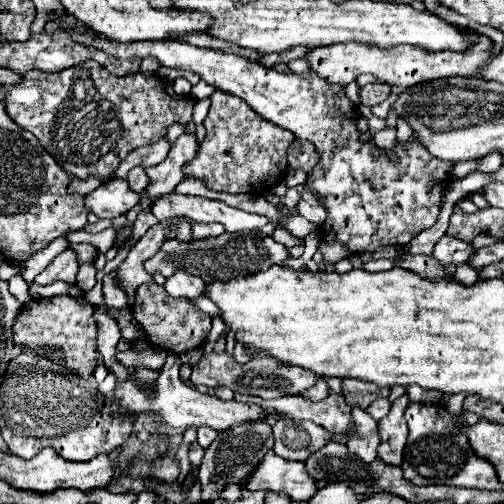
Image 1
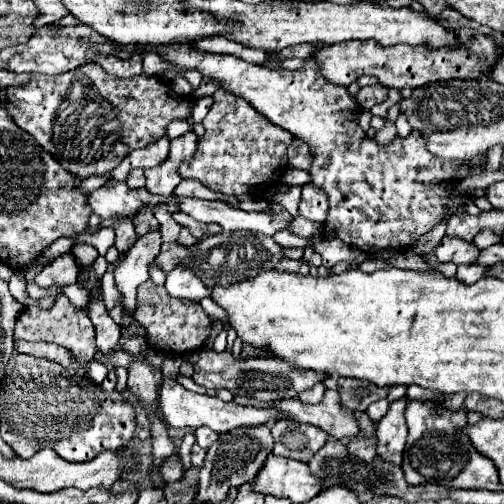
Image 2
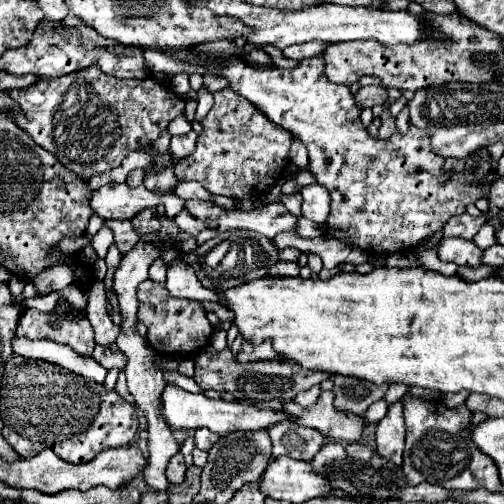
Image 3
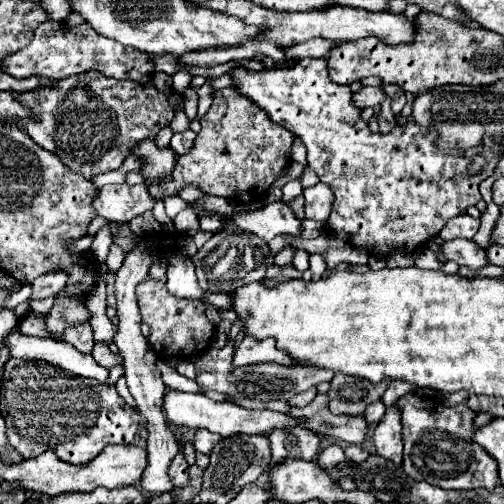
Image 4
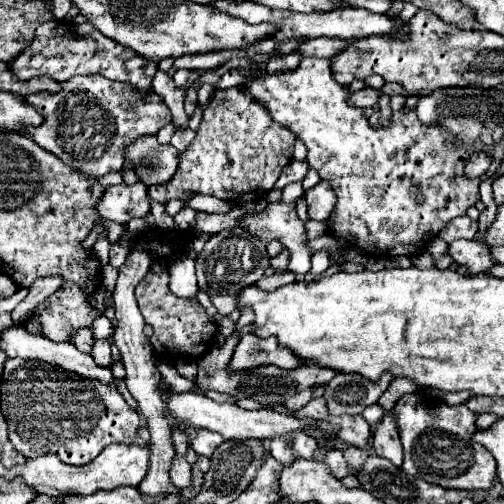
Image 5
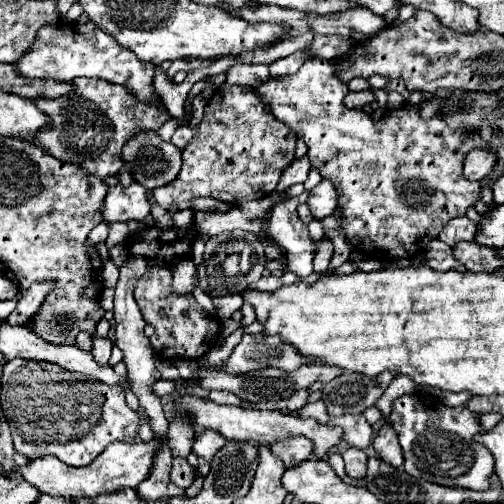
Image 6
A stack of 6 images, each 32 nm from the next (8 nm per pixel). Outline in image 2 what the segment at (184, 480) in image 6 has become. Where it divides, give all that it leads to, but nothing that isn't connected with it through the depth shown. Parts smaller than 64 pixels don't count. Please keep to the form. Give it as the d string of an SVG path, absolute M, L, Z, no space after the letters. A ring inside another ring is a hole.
M174 454L174 456L170 456L166 462L164 462L164 466L162 466L162 476L164 476L164 480L166 482L178 482L178 480L182 480L182 474L184 474L184 468L182 468L182 462L180 462L180 456L178 454Z

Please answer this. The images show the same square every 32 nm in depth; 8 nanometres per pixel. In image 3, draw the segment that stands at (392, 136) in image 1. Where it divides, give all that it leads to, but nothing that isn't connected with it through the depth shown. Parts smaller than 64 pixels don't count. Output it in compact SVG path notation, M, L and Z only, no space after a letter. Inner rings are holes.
M386 101L386 109L380 116L380 119L383 122L378 131L378 136L384 139L389 138L396 130L395 119L392 117L390 113L389 104L387 102L388 101Z

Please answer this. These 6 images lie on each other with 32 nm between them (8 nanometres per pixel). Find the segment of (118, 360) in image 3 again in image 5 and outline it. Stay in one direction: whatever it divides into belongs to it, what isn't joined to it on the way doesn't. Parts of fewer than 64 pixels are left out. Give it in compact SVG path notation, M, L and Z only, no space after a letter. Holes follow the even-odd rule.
M96 340L92 348L92 358L98 366L110 366L110 340Z

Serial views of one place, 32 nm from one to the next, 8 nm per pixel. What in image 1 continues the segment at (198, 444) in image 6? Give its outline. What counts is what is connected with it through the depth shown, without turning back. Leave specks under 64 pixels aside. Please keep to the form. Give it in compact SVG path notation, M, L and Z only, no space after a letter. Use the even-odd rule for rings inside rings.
M200 426L198 428L198 444L202 448L208 448L212 444L212 440L216 440L216 436L218 436L218 432L212 430L212 428L208 428L208 426Z

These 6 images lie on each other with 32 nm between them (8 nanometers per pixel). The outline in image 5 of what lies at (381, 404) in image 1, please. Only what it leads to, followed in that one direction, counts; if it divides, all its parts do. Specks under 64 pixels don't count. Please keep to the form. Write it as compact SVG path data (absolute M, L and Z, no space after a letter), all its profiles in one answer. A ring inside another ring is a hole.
M372 404L372 406L368 406L368 408L362 412L362 416L366 418L366 422L368 422L370 426L374 426L374 424L378 424L378 422L382 420L384 410L382 410L378 404Z

